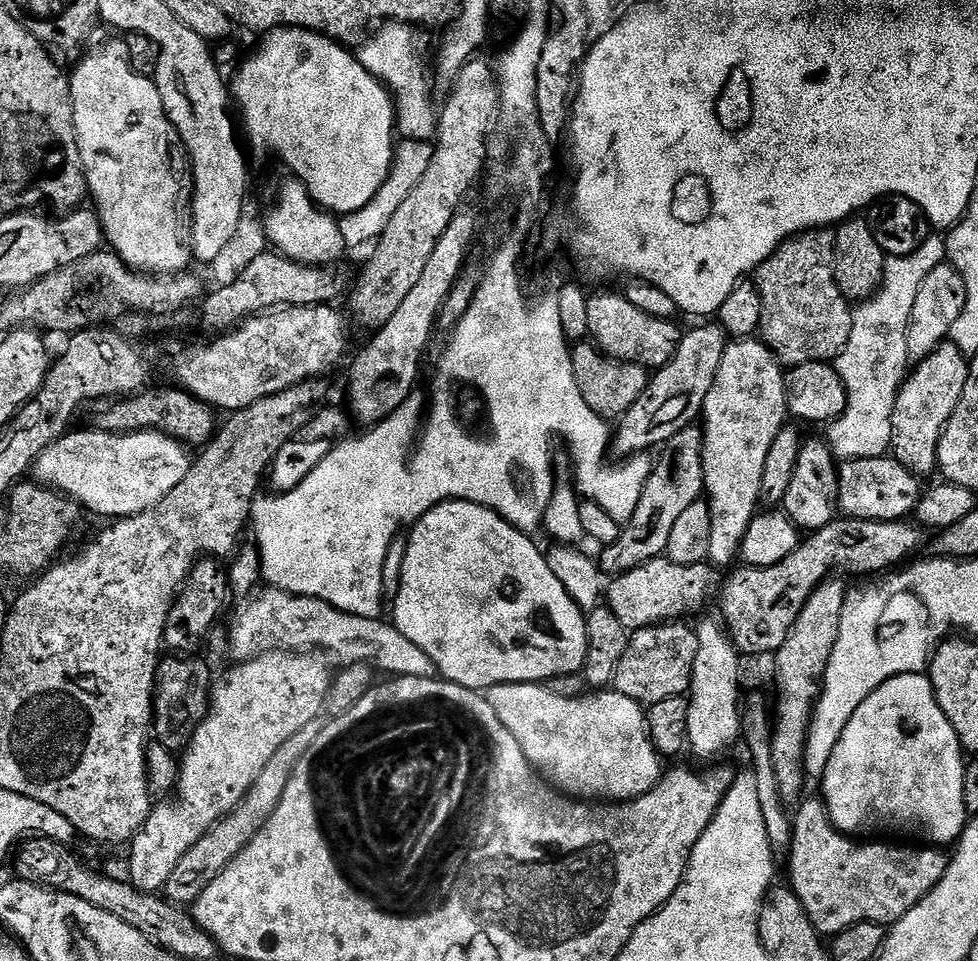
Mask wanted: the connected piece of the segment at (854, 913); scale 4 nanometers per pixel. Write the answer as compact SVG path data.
M801 799L792 821L792 849L786 861L792 893L802 902L810 922L816 931L825 937L839 937L846 929L857 926L891 926L901 920L911 908L946 874L950 859L947 851L936 846L908 846L899 848L896 844L859 844L859 839L837 830L828 816L823 799Z

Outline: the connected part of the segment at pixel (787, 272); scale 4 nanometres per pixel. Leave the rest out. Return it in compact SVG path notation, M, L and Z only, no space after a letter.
M835 231L801 232L787 240L756 269L754 283L762 298L758 336L781 365L797 368L806 362L836 360L850 338L853 309L838 290Z

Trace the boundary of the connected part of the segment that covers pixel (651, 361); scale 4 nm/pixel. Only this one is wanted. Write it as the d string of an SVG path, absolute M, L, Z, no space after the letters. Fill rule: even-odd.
M619 291L600 292L597 296L589 295L587 299L589 310L587 335L594 341L596 347L612 360L642 364L649 370L655 370L666 366L666 362L674 358L674 350L678 350L682 335L679 323L642 314L642 310L638 310L638 306L630 306L628 299Z

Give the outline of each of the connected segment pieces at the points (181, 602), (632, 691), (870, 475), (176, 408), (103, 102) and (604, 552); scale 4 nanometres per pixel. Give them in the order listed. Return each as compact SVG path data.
M201 559L188 576L188 583L184 585L180 599L174 602L164 631L164 648L169 653L185 658L195 657L199 653L196 651L207 642L216 619L223 614L224 607L230 601L227 571L216 564L219 563L215 559Z
M665 622L659 626L635 629L629 635L626 654L618 662L615 691L626 694L642 706L662 702L662 698L685 695L692 686L694 654L698 654L698 638L684 622Z
M887 455L875 460L847 461L839 481L839 499L852 500L851 515L858 520L902 520L911 517L922 495L918 477Z
M179 387L160 388L157 392L145 390L137 395L117 399L109 403L100 416L99 427L106 432L162 432L172 436L185 446L200 444L204 446L211 441L218 431L217 413Z
M123 43L108 44L92 52L73 72L72 105L78 150L88 179L91 199L96 199L94 211L104 229L107 247L122 258L135 272L149 276L178 276L189 271L192 255L192 167L182 151L180 136L170 126L155 128L148 120L165 119L162 98L155 79L138 74L128 60Z
M696 424L678 430L674 438L662 445L660 454L660 461L657 459L653 463L650 478L646 478L646 486L642 486L638 510L634 510L634 518L626 526L627 530L621 531L618 542L599 549L598 563L605 577L621 576L659 557L662 552L662 541L666 542L670 538L679 516L705 495L704 434Z

